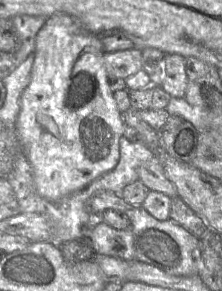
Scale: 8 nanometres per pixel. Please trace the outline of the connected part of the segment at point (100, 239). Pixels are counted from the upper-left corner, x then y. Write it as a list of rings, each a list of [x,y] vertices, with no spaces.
[[[96,222],[88,231],[96,255],[134,260],[133,236],[131,230],[117,230],[104,222]]]

